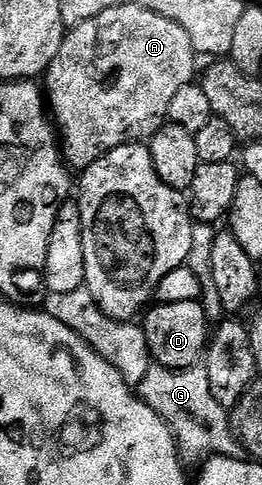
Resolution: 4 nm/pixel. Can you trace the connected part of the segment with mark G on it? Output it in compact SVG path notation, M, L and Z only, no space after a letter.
M153 364L139 387L139 397L164 420L177 441L177 452L186 467L200 467L211 456L239 458L243 451L233 439L229 427L229 411L211 396L211 380L207 380L204 365L198 364L186 370L169 370Z

